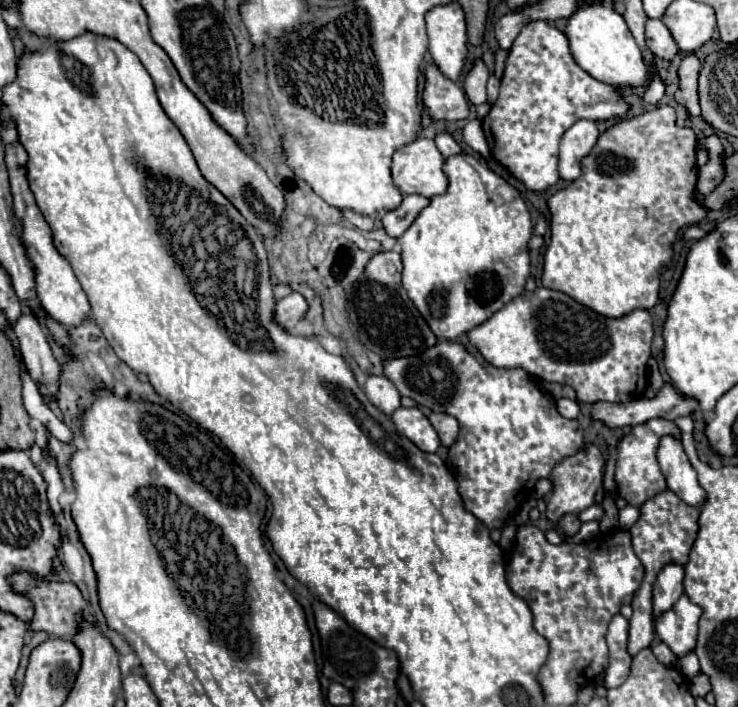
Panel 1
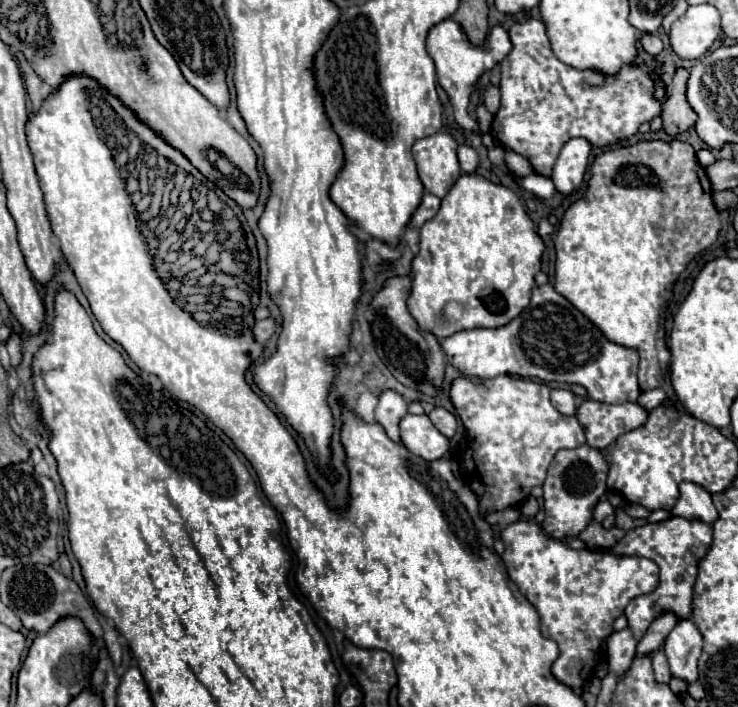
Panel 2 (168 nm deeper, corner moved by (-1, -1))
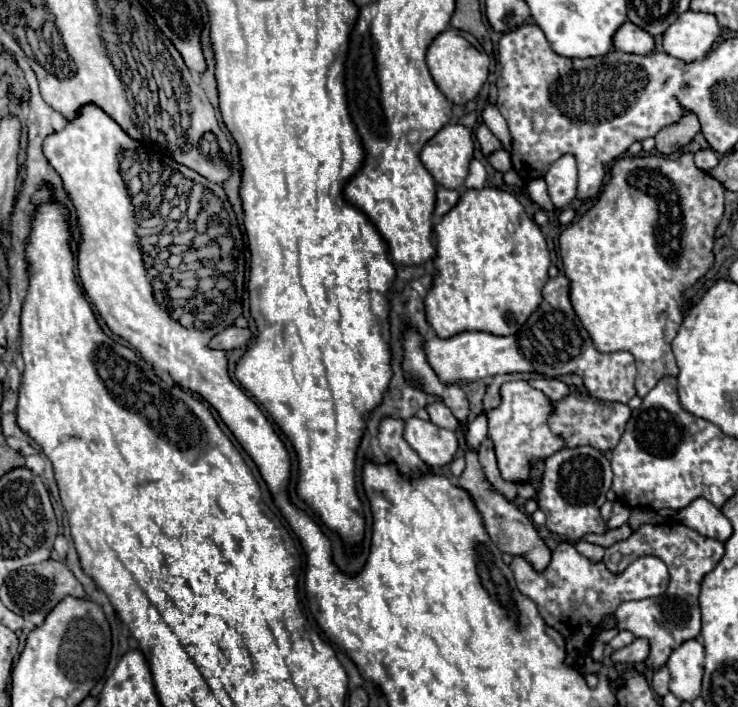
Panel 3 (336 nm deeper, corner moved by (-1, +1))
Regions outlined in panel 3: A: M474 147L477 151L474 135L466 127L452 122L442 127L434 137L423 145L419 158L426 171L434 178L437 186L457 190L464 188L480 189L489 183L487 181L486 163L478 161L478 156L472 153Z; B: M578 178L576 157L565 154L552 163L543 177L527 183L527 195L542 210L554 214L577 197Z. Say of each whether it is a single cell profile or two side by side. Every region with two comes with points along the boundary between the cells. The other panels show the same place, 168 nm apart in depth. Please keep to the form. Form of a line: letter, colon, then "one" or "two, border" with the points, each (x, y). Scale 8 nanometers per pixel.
A: two, border (475, 156), (469, 161), (468, 171), (464, 179), (464, 187)
B: two, border (543, 177), (549, 198), (556, 211)

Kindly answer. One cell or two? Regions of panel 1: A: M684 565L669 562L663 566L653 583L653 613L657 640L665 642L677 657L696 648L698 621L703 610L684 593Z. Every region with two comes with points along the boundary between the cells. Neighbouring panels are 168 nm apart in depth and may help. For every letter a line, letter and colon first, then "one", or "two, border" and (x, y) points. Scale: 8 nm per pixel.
A: two, border (684, 593), (669, 609), (665, 609), (656, 617)

